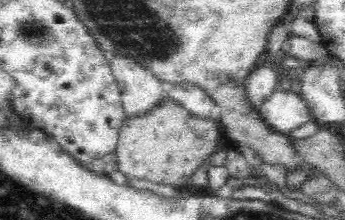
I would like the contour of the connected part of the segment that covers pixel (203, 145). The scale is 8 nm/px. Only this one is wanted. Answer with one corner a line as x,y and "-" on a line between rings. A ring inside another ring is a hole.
168,96
160,99
153,111
138,116
126,116
120,129
117,147
118,169
127,180
150,181
154,185
167,185
176,189
186,189
191,177
217,151
221,138
219,121
210,117
190,114

